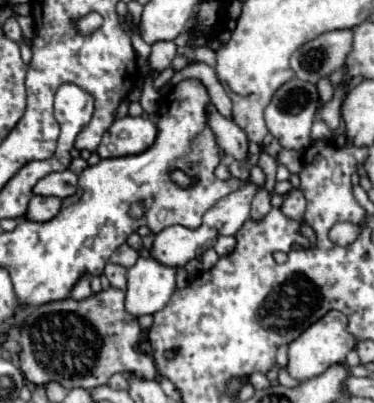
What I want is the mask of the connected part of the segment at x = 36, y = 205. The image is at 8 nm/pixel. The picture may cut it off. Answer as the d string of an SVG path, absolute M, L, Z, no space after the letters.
M35 195L29 201L29 209L27 209L27 219L29 221L49 221L53 219L61 209L61 199L57 197L39 197Z

